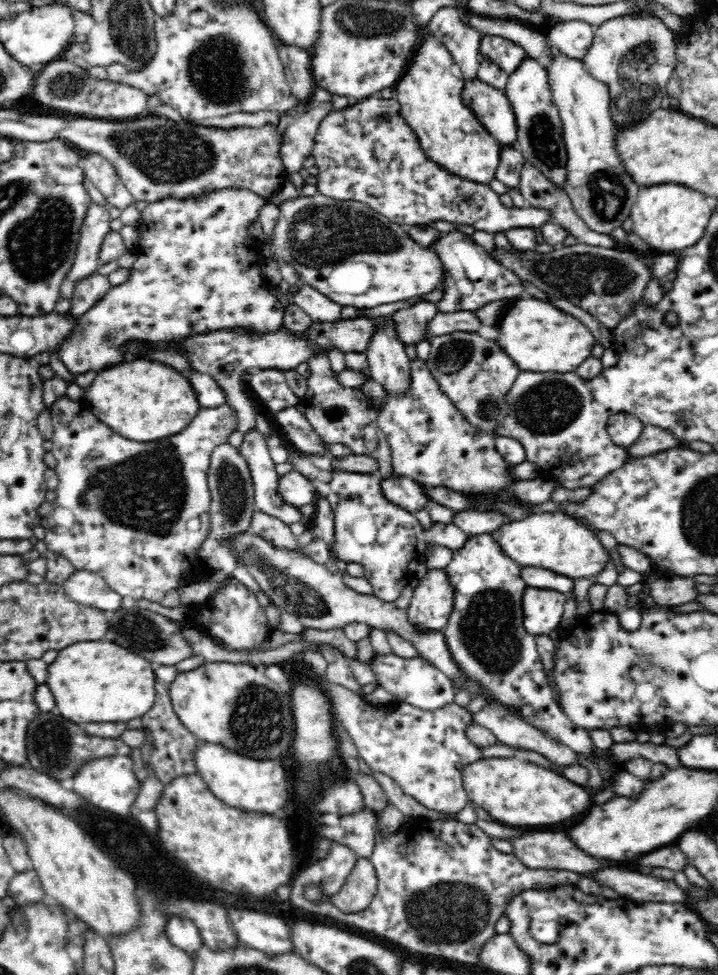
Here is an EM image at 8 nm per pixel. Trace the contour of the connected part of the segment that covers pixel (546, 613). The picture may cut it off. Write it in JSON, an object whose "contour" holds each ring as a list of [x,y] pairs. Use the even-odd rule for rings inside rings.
{"contour":[[[526,587],[522,597],[523,626],[528,634],[548,635],[560,628],[564,604],[570,597],[542,587]]]}

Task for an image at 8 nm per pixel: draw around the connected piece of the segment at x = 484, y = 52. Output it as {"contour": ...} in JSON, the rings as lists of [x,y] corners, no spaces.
{"contour":[[[495,35],[483,36],[479,55],[486,57],[509,74],[514,73],[527,58],[526,51],[520,45]]]}

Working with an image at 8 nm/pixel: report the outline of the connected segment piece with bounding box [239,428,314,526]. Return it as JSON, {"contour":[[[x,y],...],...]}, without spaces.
{"contour":[[[250,430],[244,434],[239,448],[245,463],[248,465],[254,486],[255,506],[270,517],[278,518],[286,525],[302,523],[314,526],[313,518],[305,521],[299,508],[287,505],[279,496],[276,465],[272,460],[266,439],[257,431]]]}

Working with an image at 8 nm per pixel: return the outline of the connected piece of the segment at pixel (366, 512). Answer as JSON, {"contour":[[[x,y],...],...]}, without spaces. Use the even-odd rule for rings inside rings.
{"contour":[[[332,470],[332,478],[325,487],[326,498],[334,511],[335,525],[333,548],[328,550],[329,560],[360,564],[364,568],[364,578],[373,588],[373,595],[392,603],[412,582],[414,575],[408,568],[410,562],[424,562],[434,544],[446,546],[453,552],[460,550],[469,536],[454,524],[434,523],[431,528],[424,529],[414,514],[386,498],[381,481],[375,473]]]}

